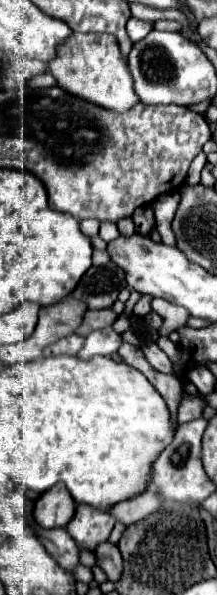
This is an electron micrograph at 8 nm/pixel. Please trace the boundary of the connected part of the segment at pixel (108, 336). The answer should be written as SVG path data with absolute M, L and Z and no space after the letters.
M112 327L98 329L98 331L92 331L86 337L86 343L80 349L78 357L80 359L90 359L94 355L112 355L112 353L116 353L120 349L120 343L122 343L122 339Z

